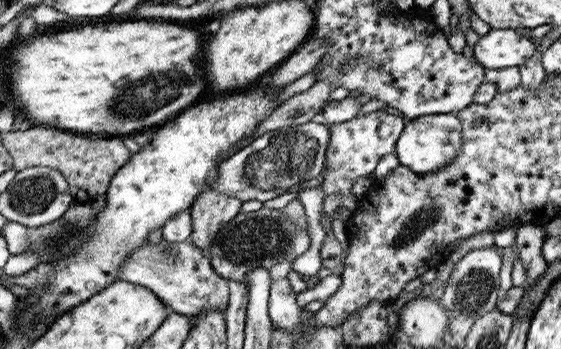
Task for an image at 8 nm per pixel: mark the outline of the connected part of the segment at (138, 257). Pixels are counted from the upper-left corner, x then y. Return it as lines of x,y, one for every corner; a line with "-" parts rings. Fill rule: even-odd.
163,238
159,243
145,240
124,263
118,280
149,287
179,314
192,317
215,307
225,312
229,306
229,281
212,270
210,258
194,243
174,243

